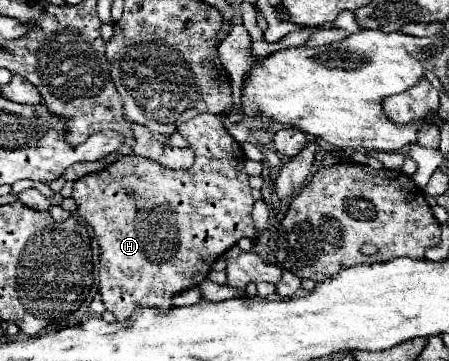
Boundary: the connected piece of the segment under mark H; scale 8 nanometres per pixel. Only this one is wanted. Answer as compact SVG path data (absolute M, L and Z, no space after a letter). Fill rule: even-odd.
M200 113L194 119L184 121L182 125L178 125L178 133L190 143L190 149L196 153L194 165L190 169L186 169L186 171L162 169L162 165L158 165L154 161L146 161L144 157L120 157L116 163L112 163L110 167L102 169L100 173L92 173L92 177L84 177L82 181L74 183L74 195L72 195L72 199L78 203L80 217L84 217L84 221L88 225L92 225L92 229L96 233L96 239L98 239L98 245L100 245L100 281L98 281L100 287L98 289L100 289L100 295L102 295L102 303L106 305L106 311L110 311L118 321L120 319L128 319L134 313L136 307L154 307L154 309L168 311L172 307L172 297L176 293L182 293L184 289L200 285L206 279L208 271L212 269L212 263L222 253L226 253L226 249L234 247L244 237L254 239L254 235L256 235L256 227L252 223L254 197L252 197L252 189L248 185L248 173L244 171L246 157L244 157L242 147L230 137L230 133L224 129L224 125L220 123L220 119L216 115L210 115L210 113Z

